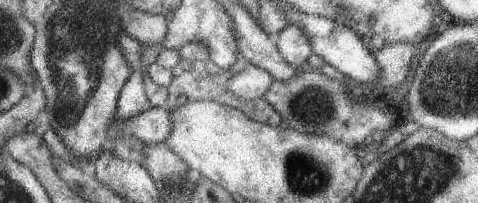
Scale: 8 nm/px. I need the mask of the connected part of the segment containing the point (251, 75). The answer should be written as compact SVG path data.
M249 63L244 70L234 74L228 82L228 91L245 102L266 97L275 78L265 69Z

